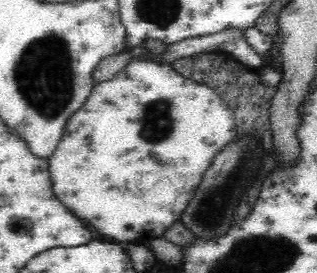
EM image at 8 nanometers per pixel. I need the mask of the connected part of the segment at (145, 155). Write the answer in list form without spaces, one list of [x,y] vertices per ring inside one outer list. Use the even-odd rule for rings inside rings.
[[[133,58],[111,80],[96,83],[86,103],[79,112],[69,117],[62,139],[59,141],[55,152],[52,152],[52,155],[48,158],[48,171],[52,191],[84,223],[95,228],[99,234],[105,234],[105,236],[109,236],[109,238],[113,238],[117,242],[133,243],[135,240],[139,242],[139,240],[149,240],[149,238],[164,236],[164,232],[178,221],[189,199],[195,194],[203,174],[211,166],[213,156],[217,152],[221,152],[222,148],[229,144],[238,134],[233,111],[224,104],[220,96],[212,88],[179,76],[179,73],[175,72],[171,65],[158,65],[154,61],[147,61],[141,58]]]

